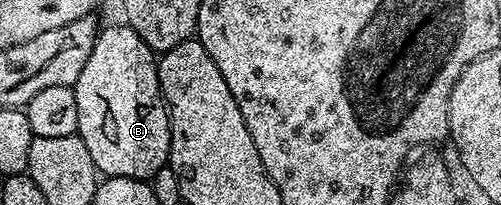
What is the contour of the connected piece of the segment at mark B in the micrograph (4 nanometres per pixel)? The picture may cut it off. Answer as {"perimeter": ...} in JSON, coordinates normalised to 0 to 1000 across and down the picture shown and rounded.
{"perimeter":[[[236,112],[196,156],[190,229],[158,346],[154,410],[144,420],[150,502],[158,502],[158,600],[152,663],[174,698],[174,737],[190,795],[196,849],[210,863],[251,863],[271,883],[301,873],[337,780],[337,537],[321,468],[321,410],[313,361],[315,283],[303,239],[277,190],[259,122]]]}

